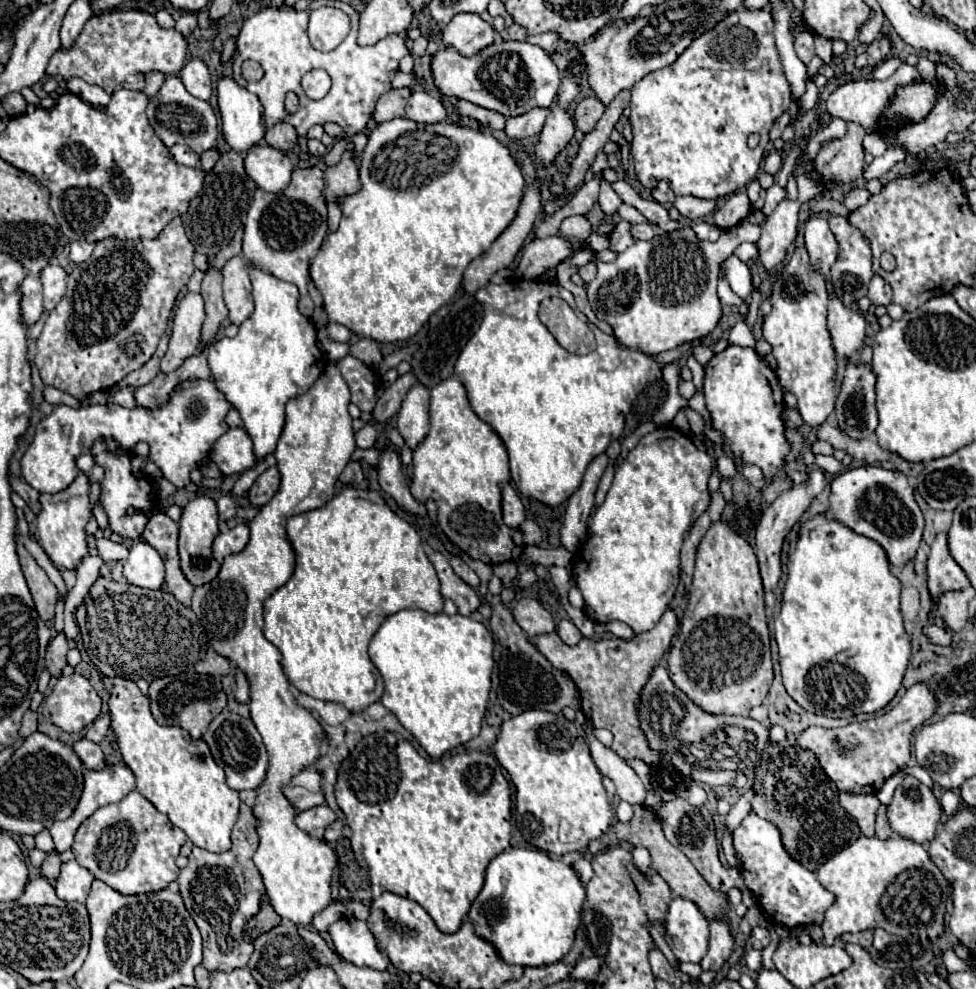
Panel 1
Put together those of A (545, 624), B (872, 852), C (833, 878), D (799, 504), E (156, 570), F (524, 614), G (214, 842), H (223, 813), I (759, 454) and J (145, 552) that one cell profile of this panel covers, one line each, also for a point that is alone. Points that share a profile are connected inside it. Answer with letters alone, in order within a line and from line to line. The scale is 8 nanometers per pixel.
A F
B C
D
E J
G H
I

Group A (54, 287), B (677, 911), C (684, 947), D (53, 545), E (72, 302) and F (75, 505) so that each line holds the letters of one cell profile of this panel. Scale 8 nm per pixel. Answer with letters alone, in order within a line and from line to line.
A
B C
D F
E

